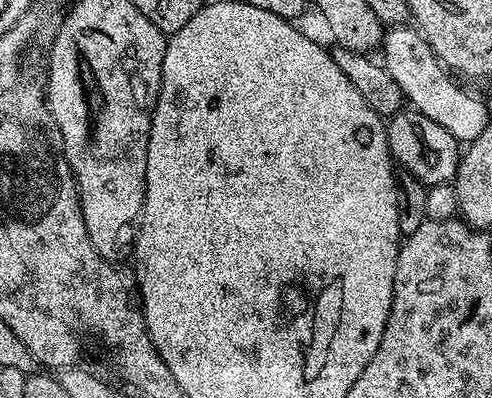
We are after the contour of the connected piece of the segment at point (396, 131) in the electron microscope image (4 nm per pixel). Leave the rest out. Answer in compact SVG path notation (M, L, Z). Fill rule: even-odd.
M402 109L388 120L389 154L404 170L410 171L423 184L447 183L457 178L457 166L463 154L459 140L443 125L435 125L431 117L412 109Z

